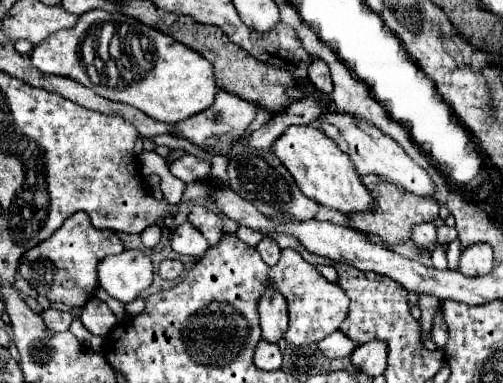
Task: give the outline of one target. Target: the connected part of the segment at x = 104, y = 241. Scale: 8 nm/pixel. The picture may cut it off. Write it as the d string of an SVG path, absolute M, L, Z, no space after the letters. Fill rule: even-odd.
M78 211L70 219L66 219L52 237L26 251L18 263L18 271L32 289L48 297L50 301L58 301L68 307L82 307L90 297L94 297L94 291L98 287L96 265L106 255L122 251L124 245L114 231L94 229L88 215L84 211Z

